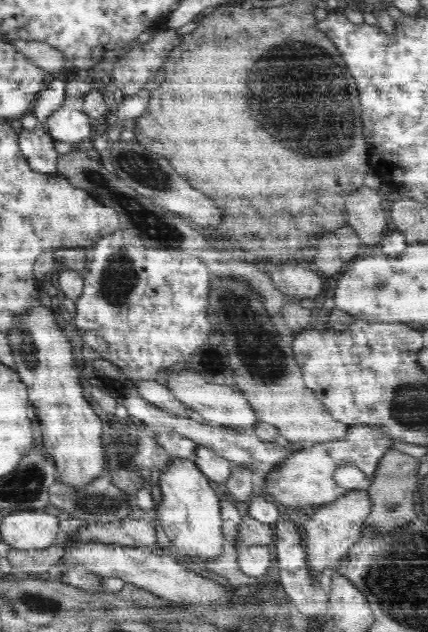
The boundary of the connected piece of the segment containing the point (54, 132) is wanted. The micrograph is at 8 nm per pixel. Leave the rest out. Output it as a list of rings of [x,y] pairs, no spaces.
[[[62,106],[48,116],[46,129],[56,141],[66,142],[70,145],[92,136],[94,120],[84,111],[71,110]]]

